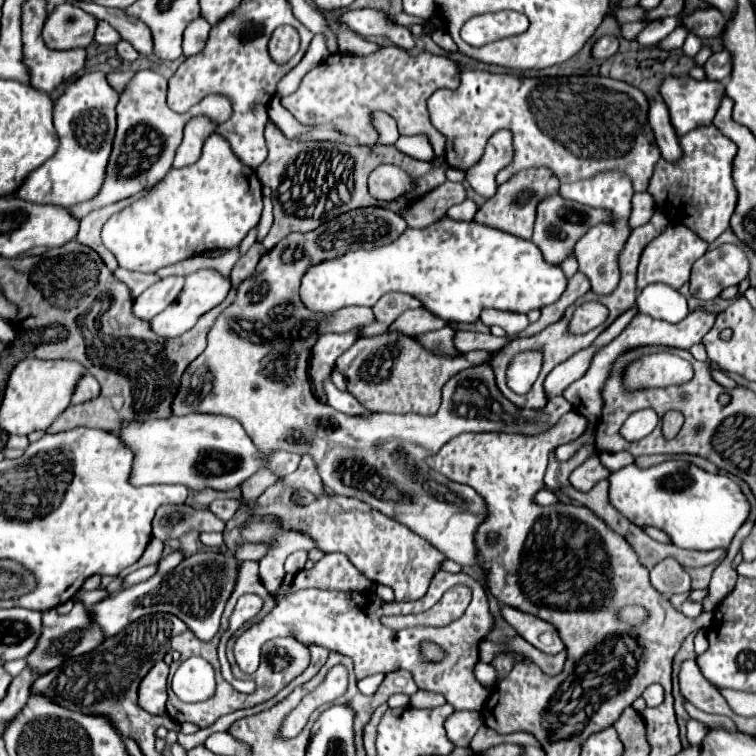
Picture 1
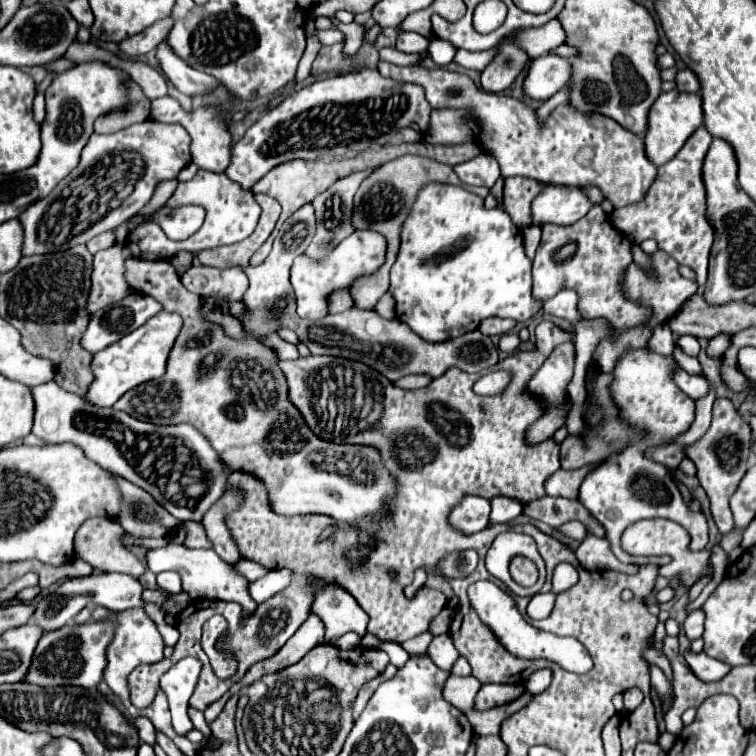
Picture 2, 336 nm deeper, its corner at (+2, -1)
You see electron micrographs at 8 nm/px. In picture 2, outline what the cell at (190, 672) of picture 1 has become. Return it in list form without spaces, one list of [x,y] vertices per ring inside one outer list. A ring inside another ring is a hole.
[[[188,656],[188,658],[182,658],[178,664],[174,664],[160,678],[160,688],[168,696],[172,726],[174,726],[174,732],[178,732],[178,736],[186,736],[194,728],[188,718],[188,700],[194,692],[200,670],[202,670],[200,660]]]

